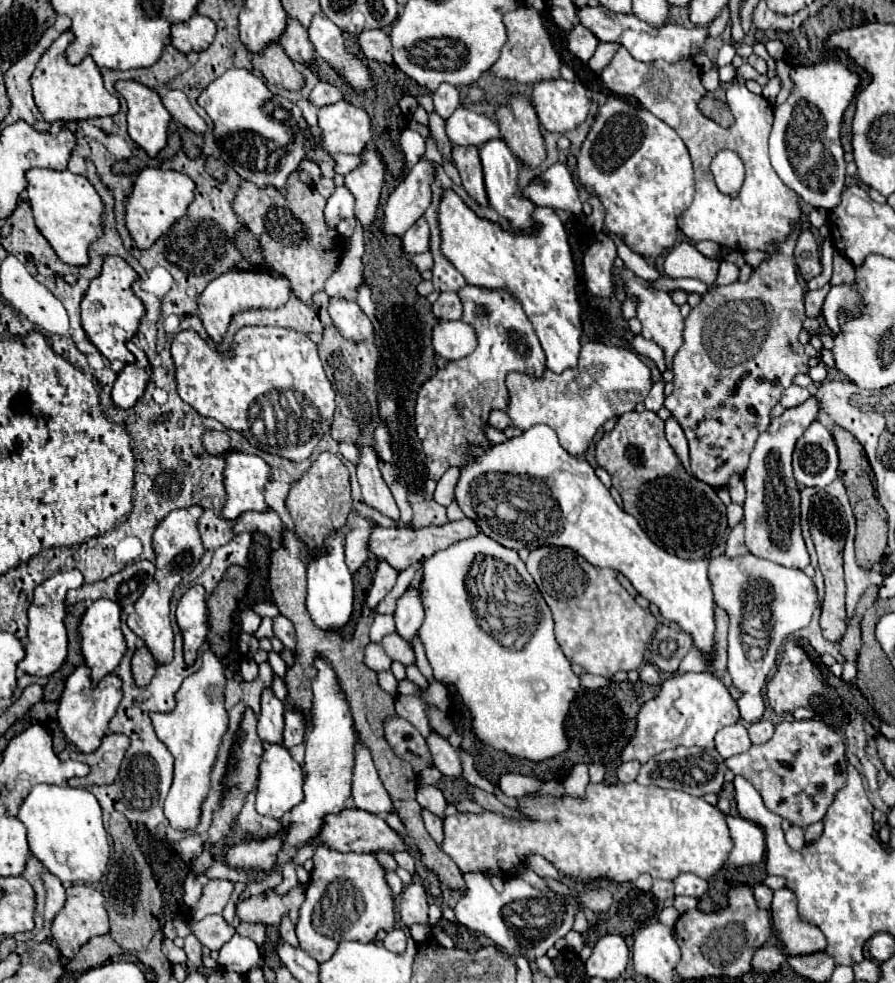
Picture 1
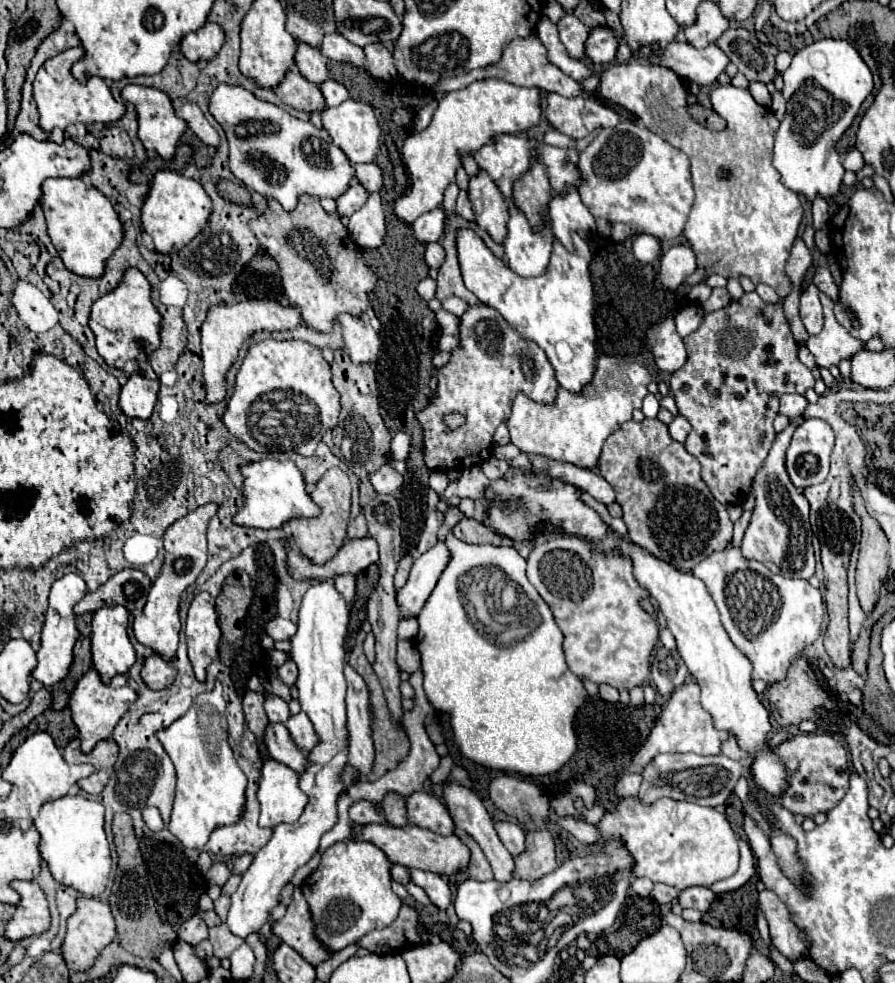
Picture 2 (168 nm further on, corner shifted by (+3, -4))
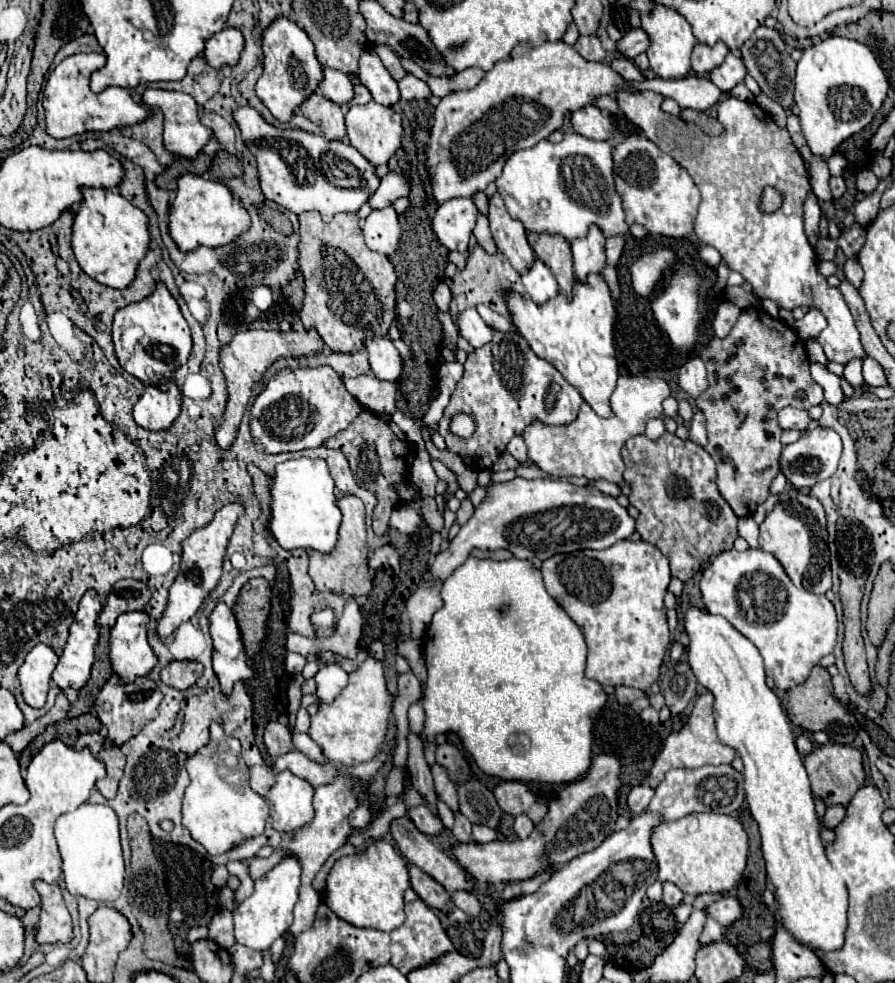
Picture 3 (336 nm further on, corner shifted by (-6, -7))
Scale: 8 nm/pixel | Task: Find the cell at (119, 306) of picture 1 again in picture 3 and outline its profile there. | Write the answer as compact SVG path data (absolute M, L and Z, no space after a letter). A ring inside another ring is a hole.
M163 282L157 284L157 290L149 298L135 302L135 304L129 304L115 314L113 342L115 342L115 352L117 352L117 358L123 366L123 370L127 370L131 376L139 378L147 386L159 386L161 382L171 380L173 372L179 366L187 364L189 354L191 354L191 346L193 346L189 326L179 310L175 298L169 294L169 290L165 288ZM129 326L141 326L145 332L145 336L137 342L137 348L133 352L125 350L121 344L123 330Z

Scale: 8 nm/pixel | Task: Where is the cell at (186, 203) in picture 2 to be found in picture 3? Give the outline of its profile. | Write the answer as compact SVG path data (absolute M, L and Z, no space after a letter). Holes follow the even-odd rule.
M185 174L179 178L179 190L169 214L169 232L181 252L191 252L199 246L227 246L245 234L249 226L251 218L247 208L223 182L205 180L195 174Z

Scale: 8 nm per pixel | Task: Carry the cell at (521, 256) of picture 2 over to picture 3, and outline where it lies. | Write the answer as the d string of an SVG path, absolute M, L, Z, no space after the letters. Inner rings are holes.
M535 260L531 270L527 274L523 274L521 278L523 278L523 286L525 286L529 298L539 306L549 302L551 298L555 298L555 294L559 292L555 276L541 260Z

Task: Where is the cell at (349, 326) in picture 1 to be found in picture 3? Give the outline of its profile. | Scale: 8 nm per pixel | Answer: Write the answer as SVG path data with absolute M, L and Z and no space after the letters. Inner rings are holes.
M389 338L365 340L365 350L369 352L369 364L379 380L397 382L403 372L403 358Z

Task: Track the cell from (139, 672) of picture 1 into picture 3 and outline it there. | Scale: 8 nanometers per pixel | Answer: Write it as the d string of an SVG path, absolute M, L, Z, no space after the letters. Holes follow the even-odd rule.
M173 660L163 668L161 680L171 688L185 690L197 682L199 674L203 674L203 666L199 662L177 662L177 660Z

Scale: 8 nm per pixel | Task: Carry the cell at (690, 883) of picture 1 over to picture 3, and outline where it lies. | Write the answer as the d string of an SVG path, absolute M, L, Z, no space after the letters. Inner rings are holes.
M723 896L719 902L711 904L707 910L723 928L731 926L733 922L737 922L743 914L743 908L739 904L739 900L735 896Z

